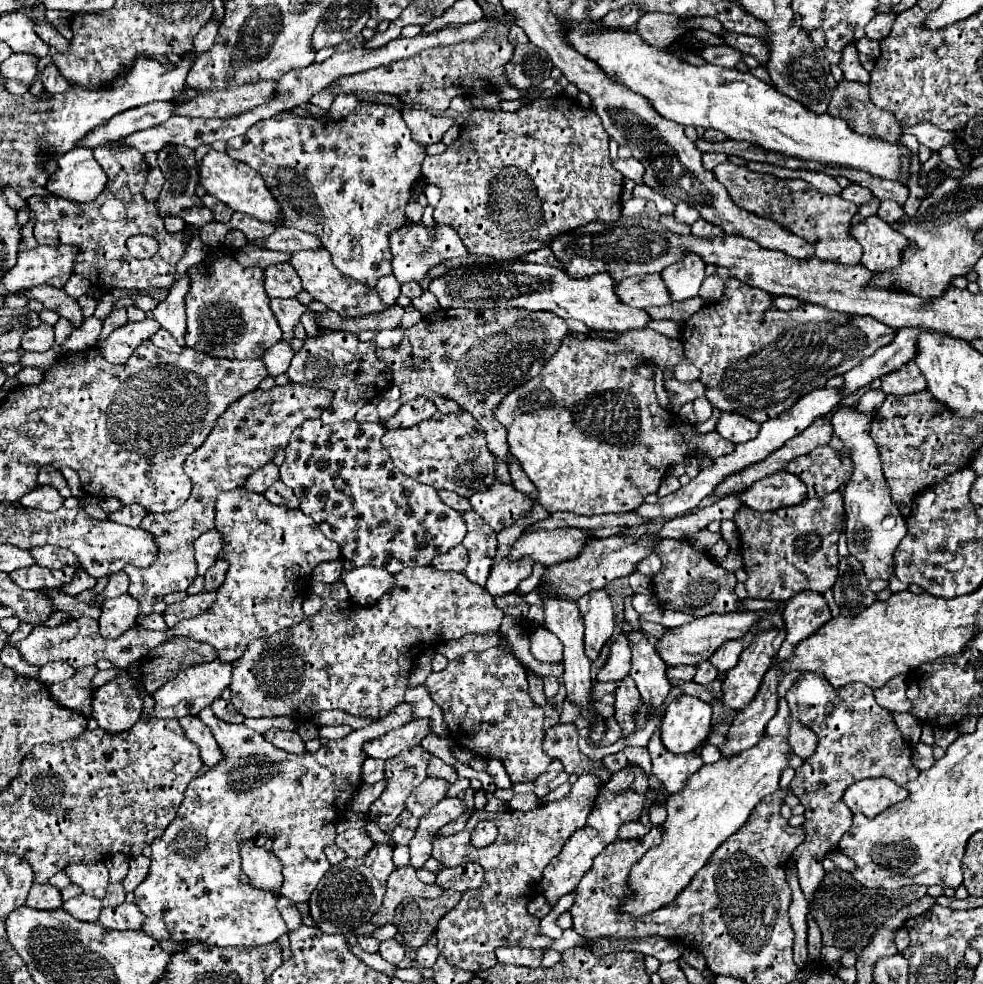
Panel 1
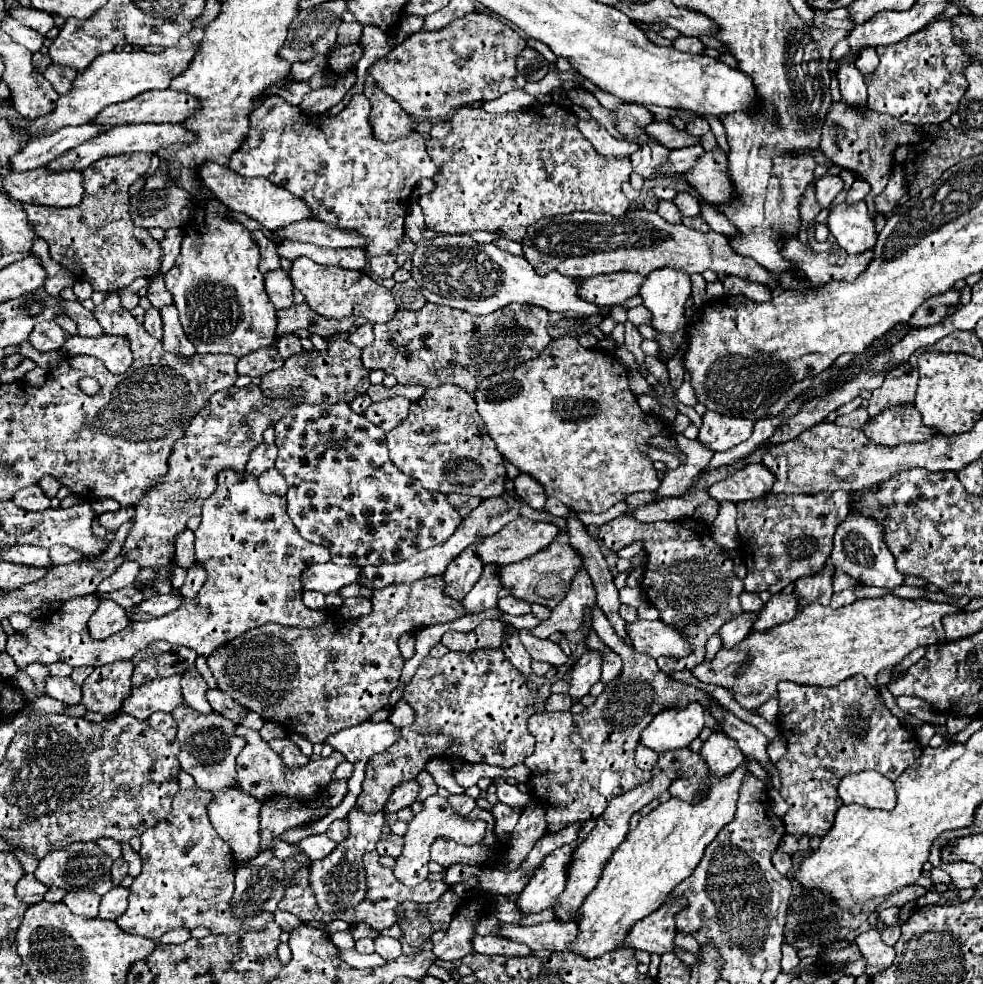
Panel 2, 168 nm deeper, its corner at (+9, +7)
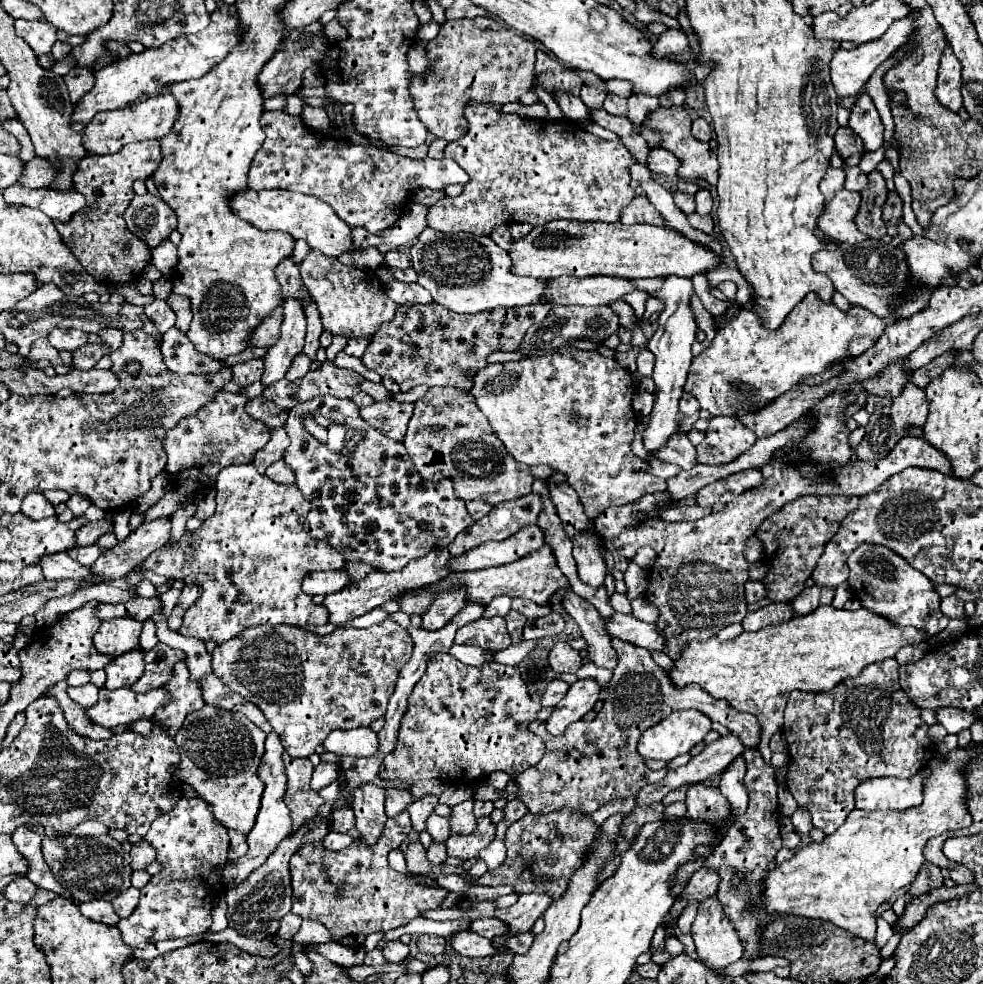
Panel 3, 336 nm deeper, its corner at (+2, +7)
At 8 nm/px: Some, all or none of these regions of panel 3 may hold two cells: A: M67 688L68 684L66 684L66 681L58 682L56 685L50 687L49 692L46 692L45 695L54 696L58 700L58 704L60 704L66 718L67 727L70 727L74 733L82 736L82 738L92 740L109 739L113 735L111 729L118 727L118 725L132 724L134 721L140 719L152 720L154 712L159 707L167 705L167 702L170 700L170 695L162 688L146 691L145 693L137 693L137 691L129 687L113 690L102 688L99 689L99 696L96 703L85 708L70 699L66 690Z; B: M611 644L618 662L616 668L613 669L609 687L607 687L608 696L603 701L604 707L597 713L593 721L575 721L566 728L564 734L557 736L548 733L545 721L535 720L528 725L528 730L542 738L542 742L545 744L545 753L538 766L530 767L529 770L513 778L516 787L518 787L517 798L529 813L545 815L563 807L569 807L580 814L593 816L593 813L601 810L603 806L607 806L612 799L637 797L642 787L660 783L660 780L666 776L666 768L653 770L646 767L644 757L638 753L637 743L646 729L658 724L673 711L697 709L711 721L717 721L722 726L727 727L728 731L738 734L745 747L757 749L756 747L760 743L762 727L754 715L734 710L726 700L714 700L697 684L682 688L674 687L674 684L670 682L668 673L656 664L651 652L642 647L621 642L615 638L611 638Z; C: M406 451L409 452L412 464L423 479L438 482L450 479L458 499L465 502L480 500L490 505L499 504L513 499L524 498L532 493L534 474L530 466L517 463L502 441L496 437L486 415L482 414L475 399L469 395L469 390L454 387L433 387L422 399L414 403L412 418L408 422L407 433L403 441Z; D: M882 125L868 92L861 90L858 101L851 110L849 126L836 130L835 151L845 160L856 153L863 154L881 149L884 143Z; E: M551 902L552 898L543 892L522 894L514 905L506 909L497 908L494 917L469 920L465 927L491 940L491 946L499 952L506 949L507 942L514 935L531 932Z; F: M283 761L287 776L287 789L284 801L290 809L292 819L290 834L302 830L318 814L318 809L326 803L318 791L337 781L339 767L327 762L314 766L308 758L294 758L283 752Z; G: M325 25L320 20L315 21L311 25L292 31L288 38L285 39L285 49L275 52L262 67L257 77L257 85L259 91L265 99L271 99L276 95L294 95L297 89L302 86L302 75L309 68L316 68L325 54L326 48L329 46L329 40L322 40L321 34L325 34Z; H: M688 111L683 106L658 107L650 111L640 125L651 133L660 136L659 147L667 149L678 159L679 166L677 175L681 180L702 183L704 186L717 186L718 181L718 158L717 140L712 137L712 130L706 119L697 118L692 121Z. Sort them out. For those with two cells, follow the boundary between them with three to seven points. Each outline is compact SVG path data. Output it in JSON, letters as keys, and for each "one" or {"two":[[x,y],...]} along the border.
{"A":{"two":[[86,708],[86,718],[89,721],[94,725],[103,726],[110,730]]},"B":"one","C":"one","D":{"two":[[849,126],[861,140],[863,151]]},"E":{"two":[[494,917],[506,927],[506,930],[491,940]]},"F":{"two":[[315,766],[312,770],[310,786],[316,792]]},"G":"one","H":{"two":[[693,121],[690,126],[690,132],[698,140],[707,141],[712,139]]}}

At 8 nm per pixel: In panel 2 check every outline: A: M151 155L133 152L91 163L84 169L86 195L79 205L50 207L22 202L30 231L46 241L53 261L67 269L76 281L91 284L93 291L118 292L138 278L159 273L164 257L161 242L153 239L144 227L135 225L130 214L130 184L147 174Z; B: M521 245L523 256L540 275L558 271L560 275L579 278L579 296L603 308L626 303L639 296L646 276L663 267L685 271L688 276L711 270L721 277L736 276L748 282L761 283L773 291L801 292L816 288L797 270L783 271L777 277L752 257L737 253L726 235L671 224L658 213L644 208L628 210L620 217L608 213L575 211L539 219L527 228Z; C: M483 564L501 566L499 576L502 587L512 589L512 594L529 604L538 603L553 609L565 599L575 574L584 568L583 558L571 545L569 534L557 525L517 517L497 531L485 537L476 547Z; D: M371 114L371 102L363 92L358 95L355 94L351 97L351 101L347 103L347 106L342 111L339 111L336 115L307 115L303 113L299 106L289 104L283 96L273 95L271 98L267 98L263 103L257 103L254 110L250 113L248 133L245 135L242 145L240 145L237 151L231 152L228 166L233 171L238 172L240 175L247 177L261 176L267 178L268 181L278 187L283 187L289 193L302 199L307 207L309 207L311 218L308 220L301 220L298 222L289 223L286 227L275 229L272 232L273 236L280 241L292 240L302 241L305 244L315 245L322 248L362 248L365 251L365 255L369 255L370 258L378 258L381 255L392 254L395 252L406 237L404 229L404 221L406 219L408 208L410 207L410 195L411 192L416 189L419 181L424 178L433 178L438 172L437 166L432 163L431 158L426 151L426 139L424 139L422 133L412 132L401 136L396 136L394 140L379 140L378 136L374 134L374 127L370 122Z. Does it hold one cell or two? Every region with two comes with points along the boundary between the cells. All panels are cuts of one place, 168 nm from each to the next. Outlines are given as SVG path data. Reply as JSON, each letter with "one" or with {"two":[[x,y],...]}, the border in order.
{"A":"one","B":{"two":[[645,276],[628,270],[621,270],[595,274],[579,279]]},"C":{"two":[[560,530],[545,549],[522,560],[516,560],[501,566]]},"D":{"two":[[311,218],[340,229],[354,231],[363,239],[362,248]]}}

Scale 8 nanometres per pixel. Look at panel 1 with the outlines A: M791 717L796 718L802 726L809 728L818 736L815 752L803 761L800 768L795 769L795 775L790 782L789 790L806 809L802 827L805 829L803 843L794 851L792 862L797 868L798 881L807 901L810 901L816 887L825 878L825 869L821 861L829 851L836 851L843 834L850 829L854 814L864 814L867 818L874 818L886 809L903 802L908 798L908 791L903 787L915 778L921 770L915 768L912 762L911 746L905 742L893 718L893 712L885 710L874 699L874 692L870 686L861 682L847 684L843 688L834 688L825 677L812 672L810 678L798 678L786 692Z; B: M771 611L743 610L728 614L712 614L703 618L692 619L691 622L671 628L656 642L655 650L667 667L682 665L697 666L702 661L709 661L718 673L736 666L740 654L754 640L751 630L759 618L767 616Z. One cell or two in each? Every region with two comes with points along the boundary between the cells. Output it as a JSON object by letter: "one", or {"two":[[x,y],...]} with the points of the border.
{"A":{"two":[[902,787],[889,777],[884,776],[855,781],[842,794],[843,802],[854,813]]},"B":{"two":[[749,631],[741,637],[725,641],[709,657],[709,660]]}}

